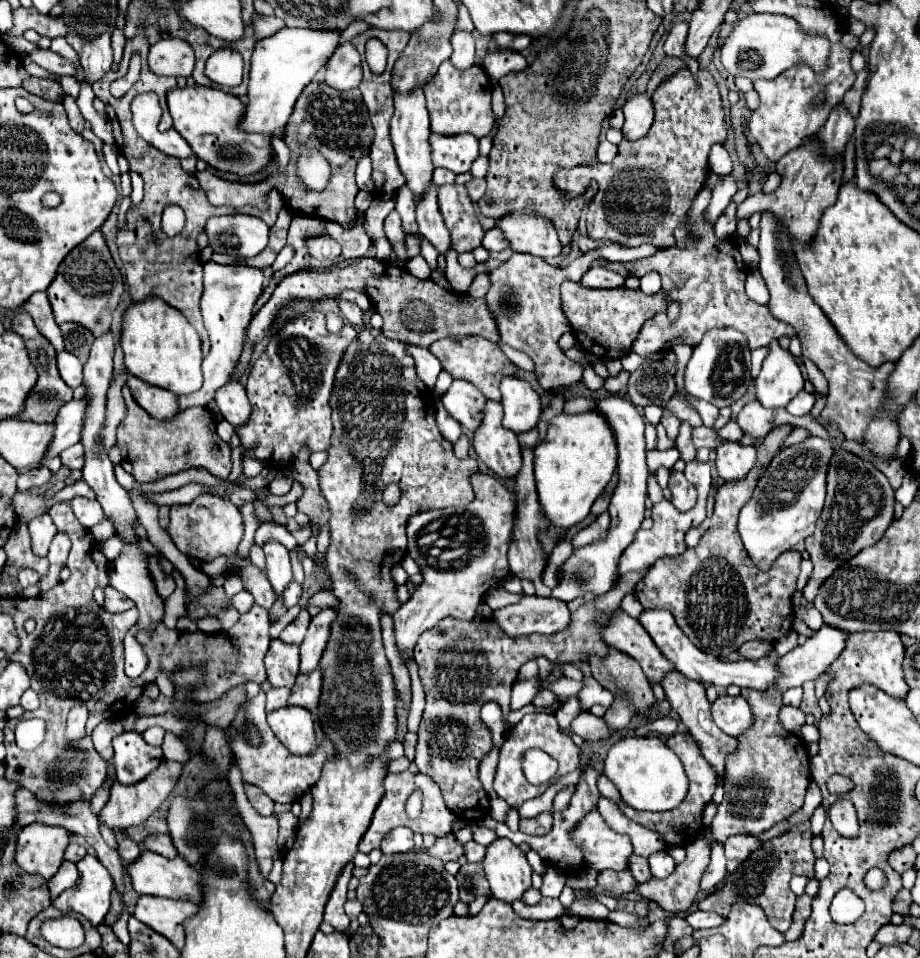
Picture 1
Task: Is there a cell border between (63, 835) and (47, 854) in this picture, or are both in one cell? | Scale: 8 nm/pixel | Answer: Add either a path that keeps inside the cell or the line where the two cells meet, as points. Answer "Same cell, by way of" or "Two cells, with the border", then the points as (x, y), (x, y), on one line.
Same cell, by way of (50, 837)

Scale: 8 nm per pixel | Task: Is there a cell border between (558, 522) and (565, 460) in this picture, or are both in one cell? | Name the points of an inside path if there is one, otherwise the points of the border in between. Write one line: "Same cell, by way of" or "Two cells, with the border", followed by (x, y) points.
Same cell, by way of (555, 491)

